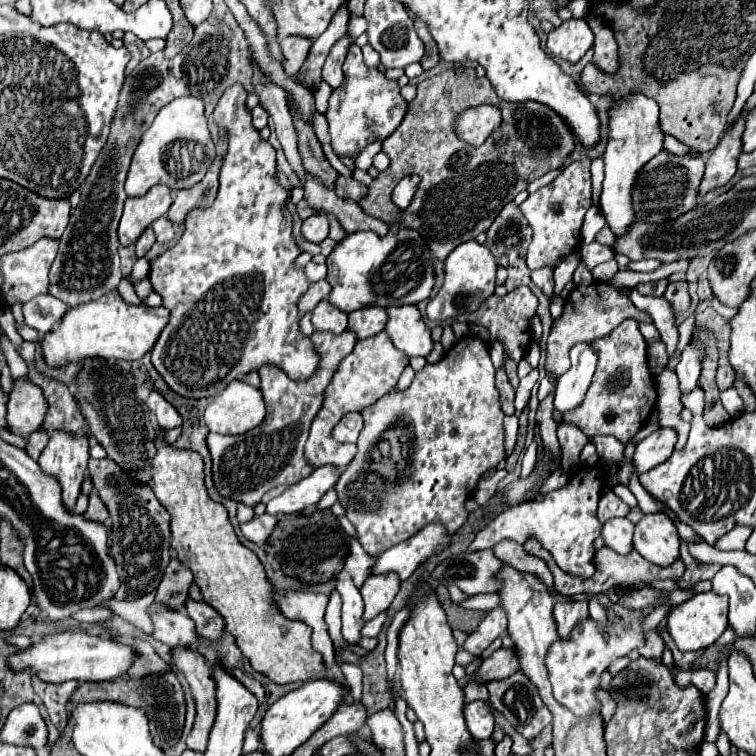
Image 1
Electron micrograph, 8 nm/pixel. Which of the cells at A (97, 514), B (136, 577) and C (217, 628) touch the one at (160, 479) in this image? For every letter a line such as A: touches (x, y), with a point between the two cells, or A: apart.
A: apart
B: touches (169, 520)
C: touches (217, 613)

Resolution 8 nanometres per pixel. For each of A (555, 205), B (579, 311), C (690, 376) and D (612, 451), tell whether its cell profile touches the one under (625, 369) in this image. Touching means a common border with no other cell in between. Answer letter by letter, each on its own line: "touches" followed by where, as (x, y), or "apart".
A: apart
B: touches (615, 328)
C: apart
D: touches (611, 435)

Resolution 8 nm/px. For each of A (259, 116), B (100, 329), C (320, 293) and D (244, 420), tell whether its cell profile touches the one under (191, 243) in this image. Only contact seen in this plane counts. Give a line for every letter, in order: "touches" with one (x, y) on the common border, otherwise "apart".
A: touches (251, 122)
B: touches (163, 326)
C: touches (299, 298)
D: touches (226, 387)

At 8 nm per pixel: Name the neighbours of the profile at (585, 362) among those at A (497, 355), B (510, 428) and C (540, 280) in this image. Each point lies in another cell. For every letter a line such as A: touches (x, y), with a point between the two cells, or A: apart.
A: apart
B: apart
C: apart

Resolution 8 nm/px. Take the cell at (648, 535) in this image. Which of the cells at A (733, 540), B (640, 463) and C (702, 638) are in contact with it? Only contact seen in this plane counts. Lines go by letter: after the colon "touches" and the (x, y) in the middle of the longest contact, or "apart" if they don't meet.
A: apart
B: apart
C: apart

